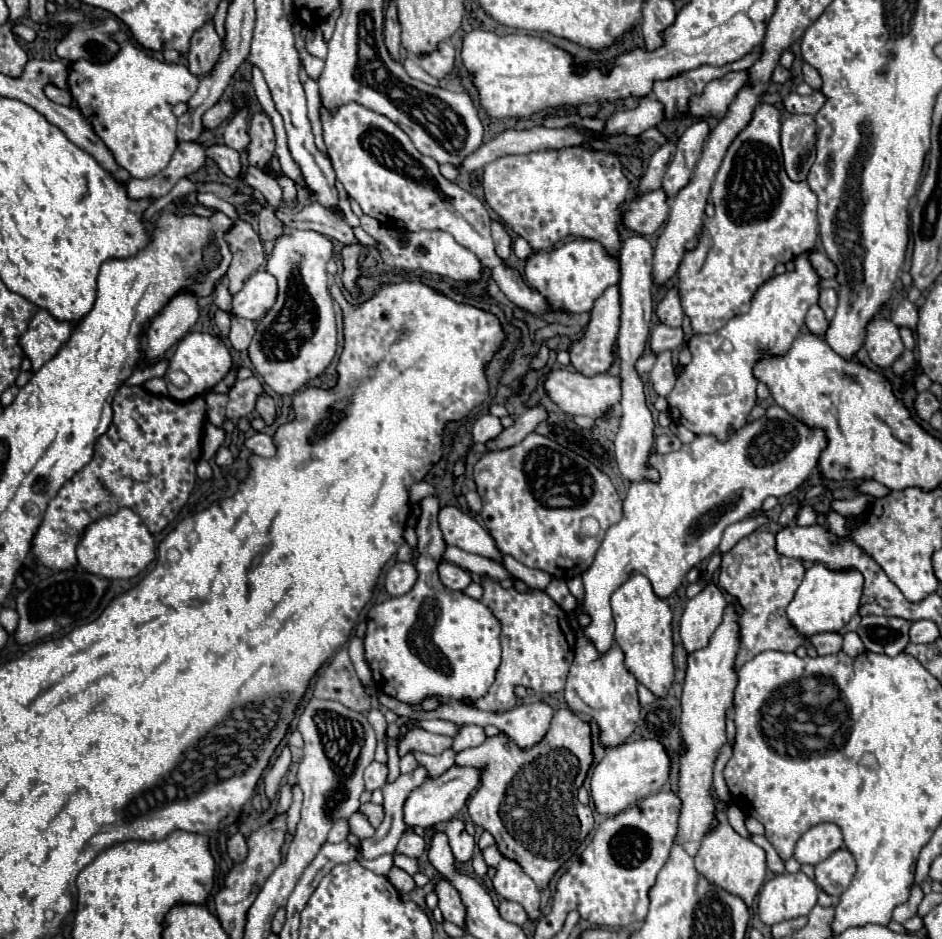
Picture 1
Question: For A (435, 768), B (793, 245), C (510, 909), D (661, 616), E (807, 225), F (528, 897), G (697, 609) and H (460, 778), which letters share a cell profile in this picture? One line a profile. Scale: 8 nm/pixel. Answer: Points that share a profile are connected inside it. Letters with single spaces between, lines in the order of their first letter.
A
B E
C
D
F
G
H

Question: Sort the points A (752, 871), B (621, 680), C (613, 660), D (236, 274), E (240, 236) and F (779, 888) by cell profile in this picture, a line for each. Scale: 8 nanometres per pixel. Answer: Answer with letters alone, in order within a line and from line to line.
A
B C
D E
F

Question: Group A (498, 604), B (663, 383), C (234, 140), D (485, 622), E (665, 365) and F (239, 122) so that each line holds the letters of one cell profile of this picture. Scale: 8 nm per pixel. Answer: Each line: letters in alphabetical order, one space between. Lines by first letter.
A
B E
C F
D

